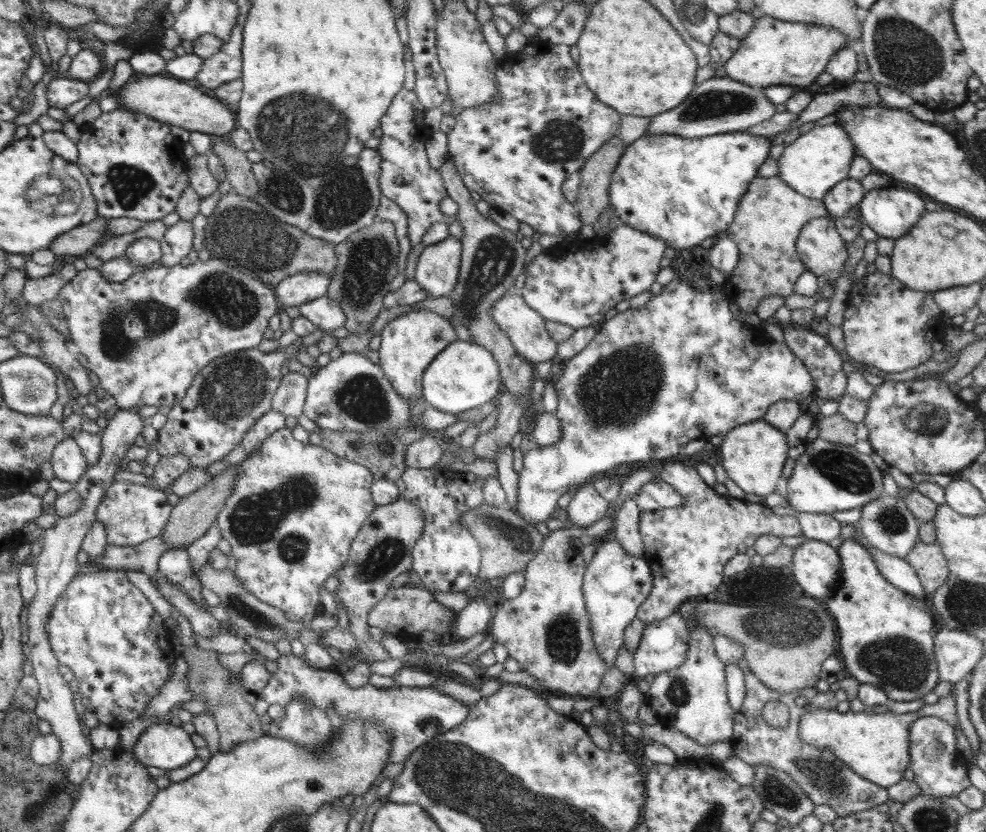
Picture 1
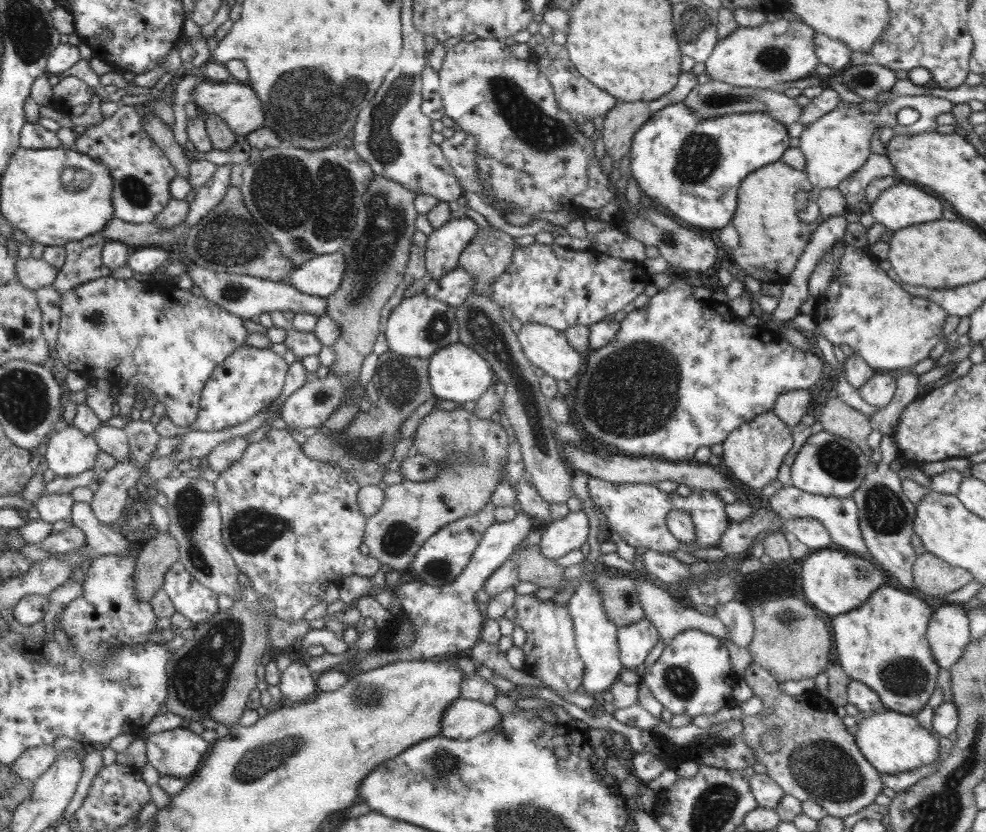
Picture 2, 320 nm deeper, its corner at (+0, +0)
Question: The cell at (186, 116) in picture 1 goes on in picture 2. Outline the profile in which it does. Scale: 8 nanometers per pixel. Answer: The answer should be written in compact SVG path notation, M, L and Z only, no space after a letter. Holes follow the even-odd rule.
M210 80L198 81L194 91L194 100L192 101L202 112L210 115L219 116L235 132L238 138L243 138L249 132L258 130L264 126L265 116L264 107L254 92L254 89L248 84L232 80L226 83L216 83Z

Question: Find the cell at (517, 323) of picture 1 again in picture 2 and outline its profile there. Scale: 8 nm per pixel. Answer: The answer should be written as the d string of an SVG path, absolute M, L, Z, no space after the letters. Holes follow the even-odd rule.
M523 324L517 334L526 359L556 381L573 383L585 365L585 355L570 348L565 331L545 324Z

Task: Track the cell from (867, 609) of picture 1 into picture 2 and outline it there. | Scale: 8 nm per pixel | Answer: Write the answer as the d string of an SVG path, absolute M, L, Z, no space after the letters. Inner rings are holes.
M885 584L860 608L830 618L842 670L876 692L888 711L913 717L930 700L941 669L927 639L934 610L920 598Z

